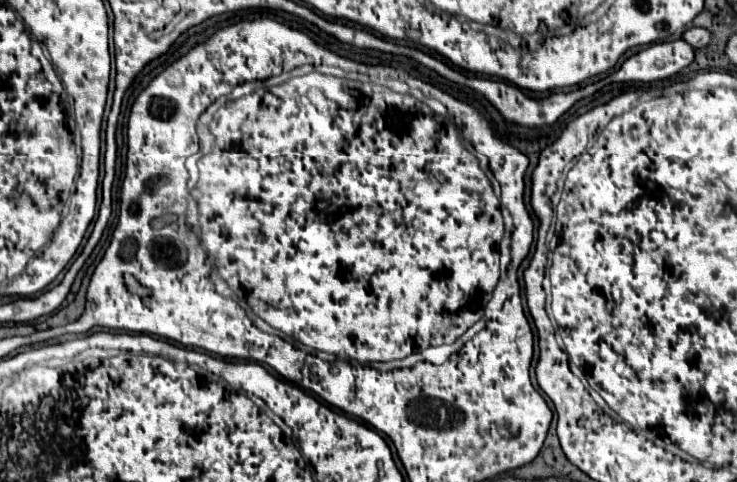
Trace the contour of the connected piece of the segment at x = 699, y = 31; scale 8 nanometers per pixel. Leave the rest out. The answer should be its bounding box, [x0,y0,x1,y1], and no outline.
[682,27,712,49]

